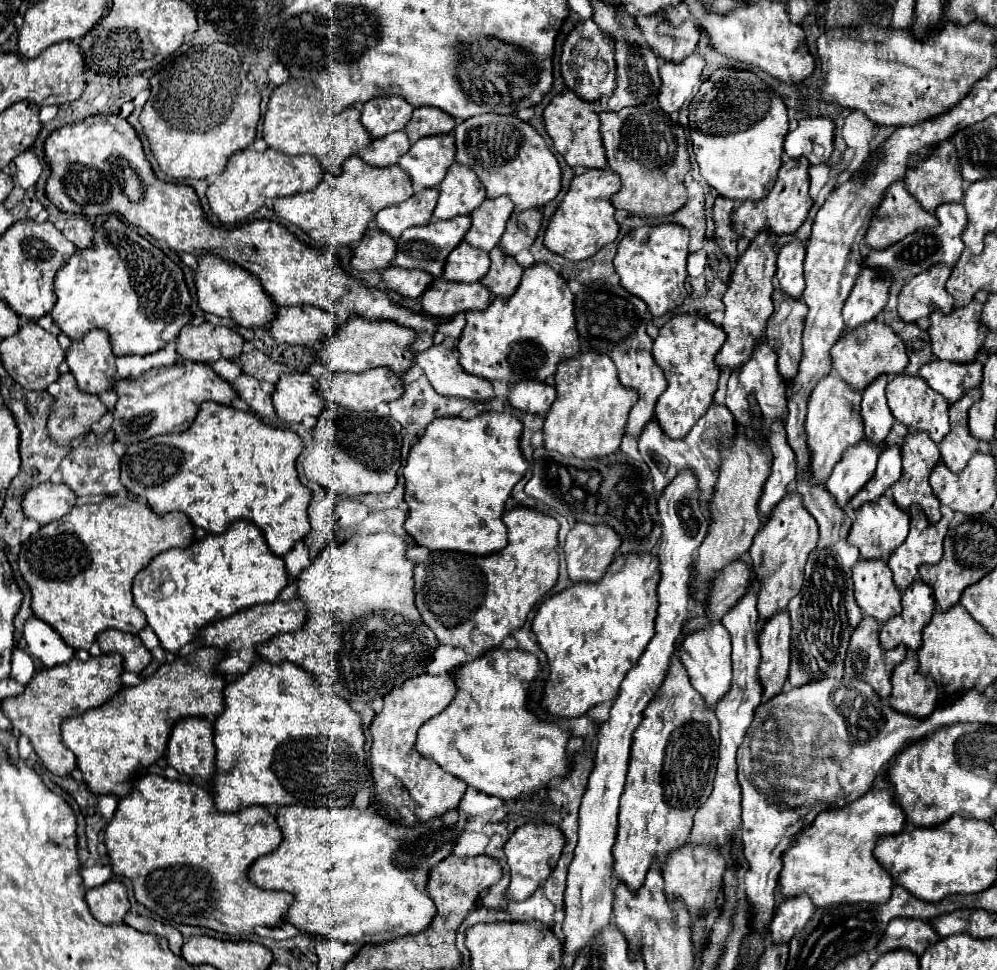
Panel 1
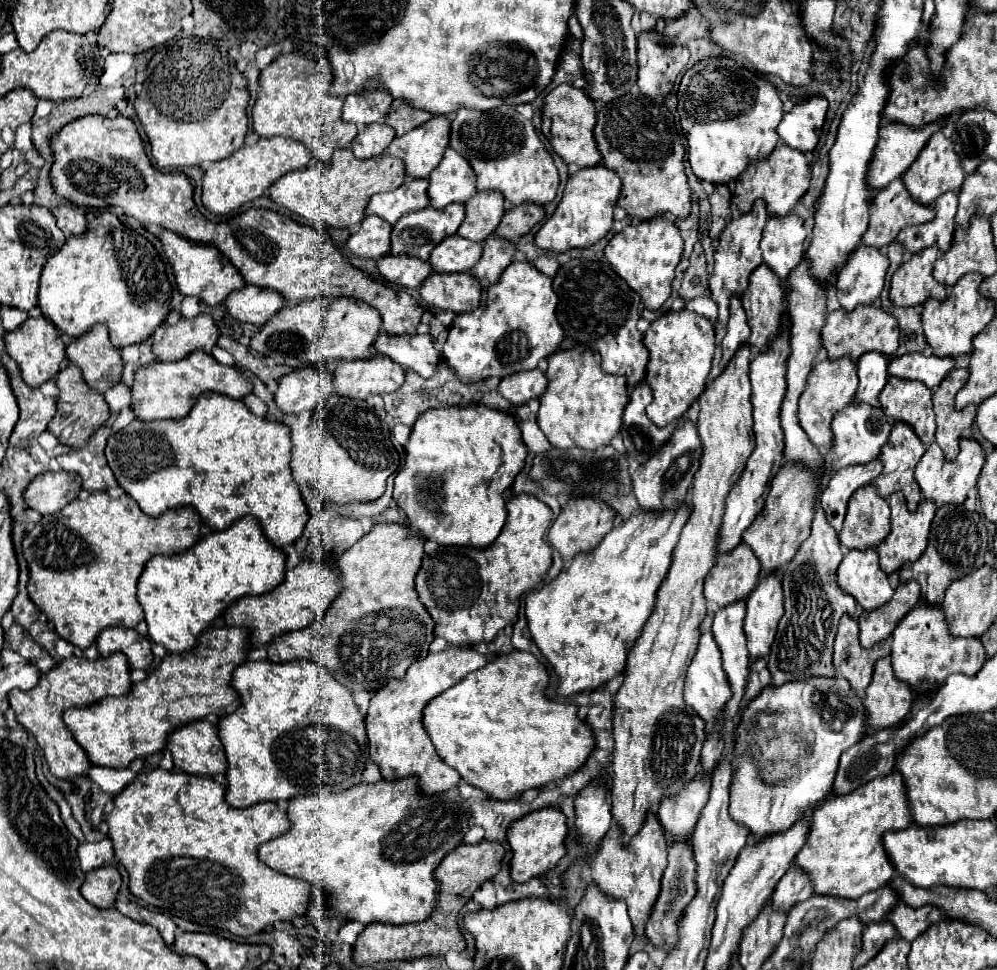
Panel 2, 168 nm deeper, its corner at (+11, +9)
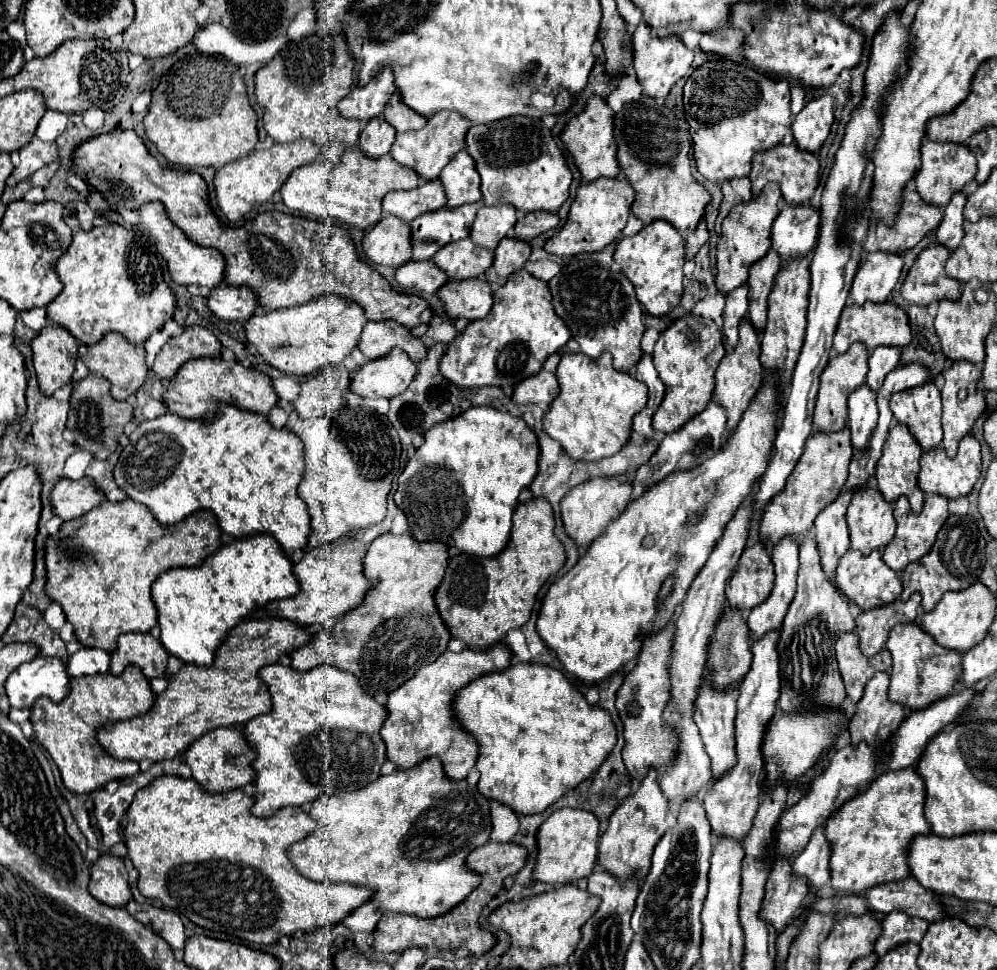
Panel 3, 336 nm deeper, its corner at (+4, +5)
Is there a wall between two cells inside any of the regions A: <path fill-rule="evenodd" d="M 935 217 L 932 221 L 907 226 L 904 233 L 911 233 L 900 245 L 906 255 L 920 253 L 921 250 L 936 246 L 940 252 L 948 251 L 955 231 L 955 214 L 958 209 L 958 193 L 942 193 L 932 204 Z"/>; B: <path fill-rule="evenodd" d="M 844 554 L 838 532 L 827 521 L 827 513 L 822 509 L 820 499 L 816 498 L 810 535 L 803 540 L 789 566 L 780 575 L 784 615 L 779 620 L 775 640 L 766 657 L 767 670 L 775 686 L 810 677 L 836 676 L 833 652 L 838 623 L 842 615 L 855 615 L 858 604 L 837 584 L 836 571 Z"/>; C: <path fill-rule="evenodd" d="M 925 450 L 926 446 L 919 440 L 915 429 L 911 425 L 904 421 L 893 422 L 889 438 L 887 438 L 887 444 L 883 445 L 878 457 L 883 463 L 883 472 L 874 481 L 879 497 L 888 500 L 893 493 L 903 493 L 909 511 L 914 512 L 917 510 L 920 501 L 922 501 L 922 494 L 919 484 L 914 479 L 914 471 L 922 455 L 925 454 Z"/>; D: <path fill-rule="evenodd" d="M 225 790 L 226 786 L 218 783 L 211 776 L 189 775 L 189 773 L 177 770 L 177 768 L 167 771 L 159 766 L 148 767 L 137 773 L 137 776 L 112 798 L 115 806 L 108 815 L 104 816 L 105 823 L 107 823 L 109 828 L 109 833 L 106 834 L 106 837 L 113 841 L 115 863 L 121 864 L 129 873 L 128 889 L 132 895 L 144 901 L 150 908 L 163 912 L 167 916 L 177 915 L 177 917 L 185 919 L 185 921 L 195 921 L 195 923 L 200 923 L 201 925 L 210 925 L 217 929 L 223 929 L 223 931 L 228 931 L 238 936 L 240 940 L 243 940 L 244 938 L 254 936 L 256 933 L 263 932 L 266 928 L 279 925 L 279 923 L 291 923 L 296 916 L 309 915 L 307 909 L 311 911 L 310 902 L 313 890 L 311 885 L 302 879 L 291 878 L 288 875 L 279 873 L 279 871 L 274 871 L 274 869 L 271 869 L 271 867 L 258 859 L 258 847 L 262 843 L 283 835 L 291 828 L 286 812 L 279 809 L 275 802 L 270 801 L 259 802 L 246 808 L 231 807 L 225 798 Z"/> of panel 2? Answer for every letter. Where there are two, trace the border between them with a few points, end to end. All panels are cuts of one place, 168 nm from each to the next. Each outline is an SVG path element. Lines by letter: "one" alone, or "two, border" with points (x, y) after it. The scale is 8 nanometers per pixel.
A: one
B: one
C: one
D: one

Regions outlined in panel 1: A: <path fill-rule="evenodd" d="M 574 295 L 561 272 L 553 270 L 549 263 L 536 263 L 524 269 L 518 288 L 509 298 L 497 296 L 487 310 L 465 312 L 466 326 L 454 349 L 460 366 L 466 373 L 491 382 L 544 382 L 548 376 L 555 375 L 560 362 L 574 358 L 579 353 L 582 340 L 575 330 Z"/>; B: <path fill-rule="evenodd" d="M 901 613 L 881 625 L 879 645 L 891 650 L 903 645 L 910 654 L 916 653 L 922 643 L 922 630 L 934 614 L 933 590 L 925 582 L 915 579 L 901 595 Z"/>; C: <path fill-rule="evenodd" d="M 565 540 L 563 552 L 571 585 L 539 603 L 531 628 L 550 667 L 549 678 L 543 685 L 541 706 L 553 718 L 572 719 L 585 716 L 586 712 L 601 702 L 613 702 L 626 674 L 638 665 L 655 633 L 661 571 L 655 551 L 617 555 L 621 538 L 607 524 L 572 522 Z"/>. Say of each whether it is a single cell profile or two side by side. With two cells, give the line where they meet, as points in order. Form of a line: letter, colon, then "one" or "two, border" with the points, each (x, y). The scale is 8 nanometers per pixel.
A: one
B: one
C: two, border (617, 555), (598, 580), (593, 582), (583, 580), (571, 583)

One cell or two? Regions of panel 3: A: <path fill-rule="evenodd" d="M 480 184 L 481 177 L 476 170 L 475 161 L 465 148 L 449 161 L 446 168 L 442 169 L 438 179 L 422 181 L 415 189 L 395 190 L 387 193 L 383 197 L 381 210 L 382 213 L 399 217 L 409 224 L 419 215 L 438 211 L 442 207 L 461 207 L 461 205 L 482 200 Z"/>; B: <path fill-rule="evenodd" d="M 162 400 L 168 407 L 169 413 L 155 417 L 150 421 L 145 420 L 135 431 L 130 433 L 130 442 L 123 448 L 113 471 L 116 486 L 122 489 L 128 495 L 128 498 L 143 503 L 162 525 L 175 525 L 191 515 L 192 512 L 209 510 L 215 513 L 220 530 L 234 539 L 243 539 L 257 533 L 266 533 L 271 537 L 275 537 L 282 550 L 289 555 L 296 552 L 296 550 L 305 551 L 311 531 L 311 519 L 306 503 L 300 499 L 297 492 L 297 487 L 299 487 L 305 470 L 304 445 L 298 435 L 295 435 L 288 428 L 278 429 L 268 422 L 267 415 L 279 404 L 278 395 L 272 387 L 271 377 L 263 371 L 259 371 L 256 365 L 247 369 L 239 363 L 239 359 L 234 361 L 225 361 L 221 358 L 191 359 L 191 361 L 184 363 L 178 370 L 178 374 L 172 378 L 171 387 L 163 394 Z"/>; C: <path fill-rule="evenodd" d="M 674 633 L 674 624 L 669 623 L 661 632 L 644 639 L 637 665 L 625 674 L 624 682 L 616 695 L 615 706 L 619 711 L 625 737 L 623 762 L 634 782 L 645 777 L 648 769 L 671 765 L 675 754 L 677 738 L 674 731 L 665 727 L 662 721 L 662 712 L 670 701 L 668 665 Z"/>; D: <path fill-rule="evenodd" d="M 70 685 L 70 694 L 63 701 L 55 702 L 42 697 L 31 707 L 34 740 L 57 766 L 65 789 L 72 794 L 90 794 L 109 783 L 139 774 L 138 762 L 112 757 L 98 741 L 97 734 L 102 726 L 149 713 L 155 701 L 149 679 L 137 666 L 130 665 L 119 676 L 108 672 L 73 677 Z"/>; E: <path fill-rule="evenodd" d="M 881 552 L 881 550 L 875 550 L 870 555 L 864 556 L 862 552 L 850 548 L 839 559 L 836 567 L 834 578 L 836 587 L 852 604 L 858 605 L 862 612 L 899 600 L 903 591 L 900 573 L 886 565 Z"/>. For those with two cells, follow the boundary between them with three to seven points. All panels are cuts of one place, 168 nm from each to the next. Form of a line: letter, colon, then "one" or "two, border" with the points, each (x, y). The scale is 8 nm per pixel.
A: two, border (439, 178), (444, 189), (446, 206)
B: two, border (169, 413), (208, 419), (221, 403), (232, 403), (243, 410), (266, 416)
C: one
D: one
E: one

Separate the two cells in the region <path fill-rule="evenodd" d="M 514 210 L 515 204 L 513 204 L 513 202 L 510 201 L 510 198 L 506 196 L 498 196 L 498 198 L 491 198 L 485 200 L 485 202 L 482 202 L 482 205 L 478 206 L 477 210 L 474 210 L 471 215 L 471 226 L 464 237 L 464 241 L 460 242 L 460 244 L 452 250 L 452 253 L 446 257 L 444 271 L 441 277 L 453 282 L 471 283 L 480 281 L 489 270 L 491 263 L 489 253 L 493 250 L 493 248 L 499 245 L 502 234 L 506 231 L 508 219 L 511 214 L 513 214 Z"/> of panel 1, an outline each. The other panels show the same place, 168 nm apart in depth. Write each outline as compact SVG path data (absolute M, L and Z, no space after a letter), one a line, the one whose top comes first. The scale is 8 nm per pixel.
M506 196L482 202L471 215L471 226L464 237L474 248L490 253L500 243L506 224L515 210L515 204Z
M463 241L446 257L441 277L453 282L478 282L488 273L489 253Z

